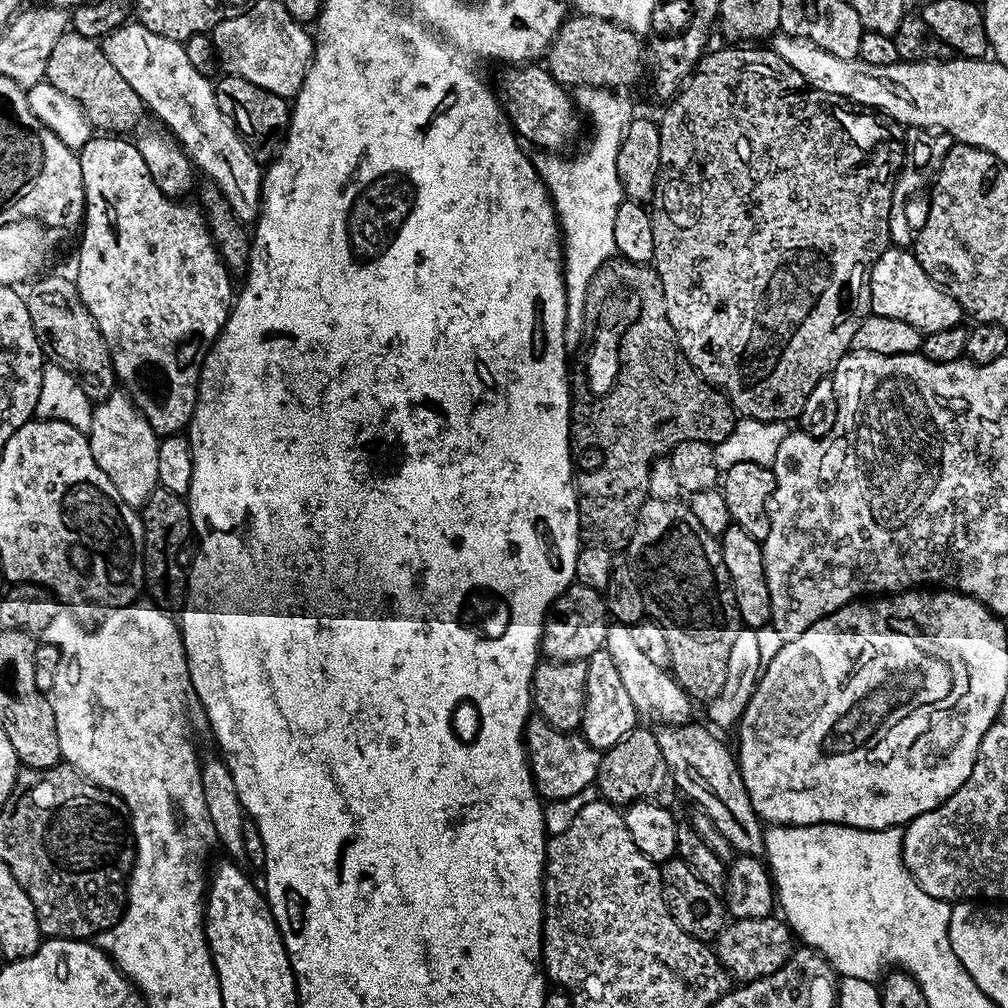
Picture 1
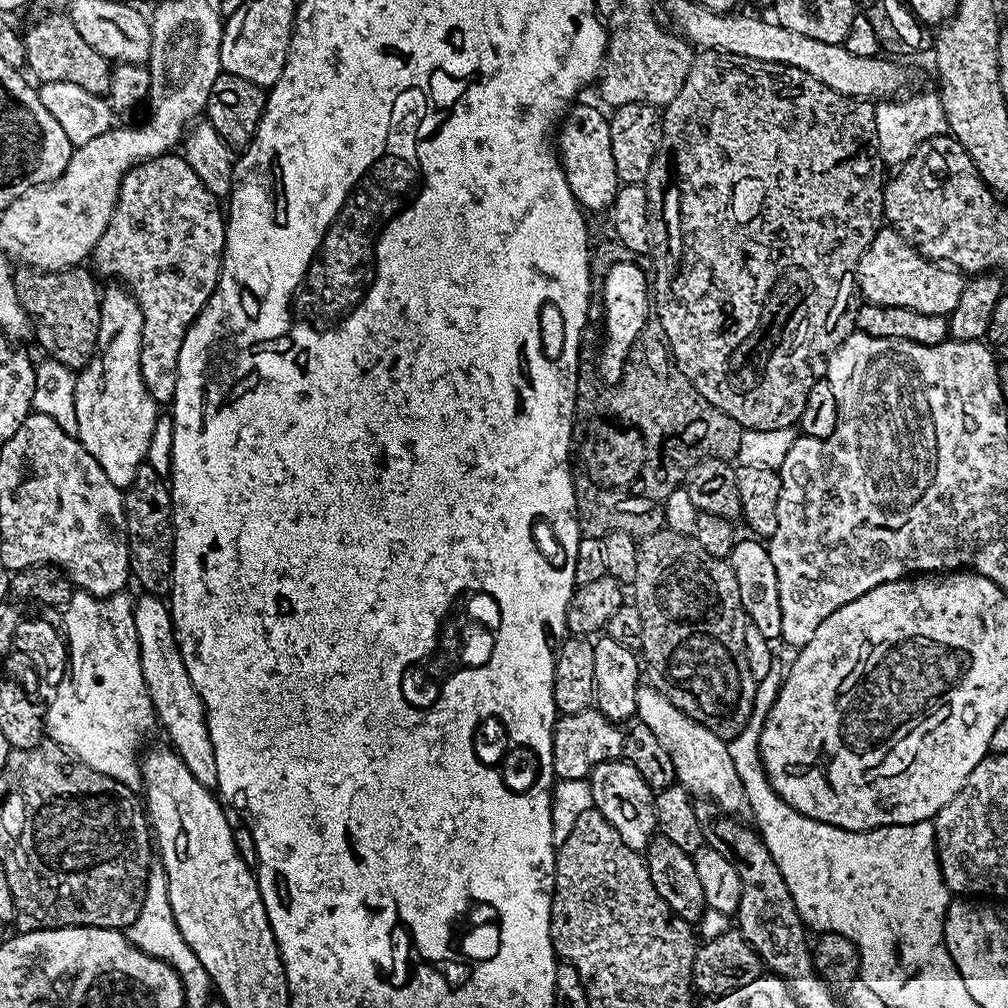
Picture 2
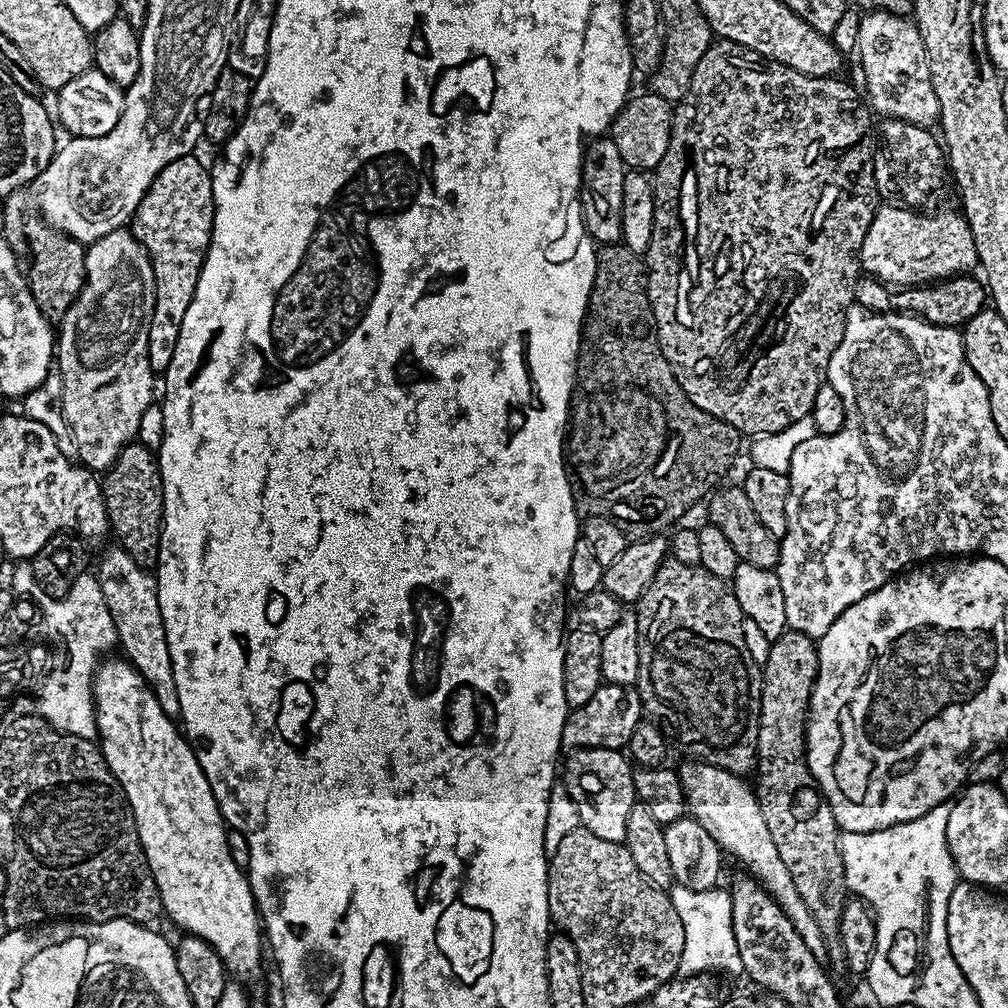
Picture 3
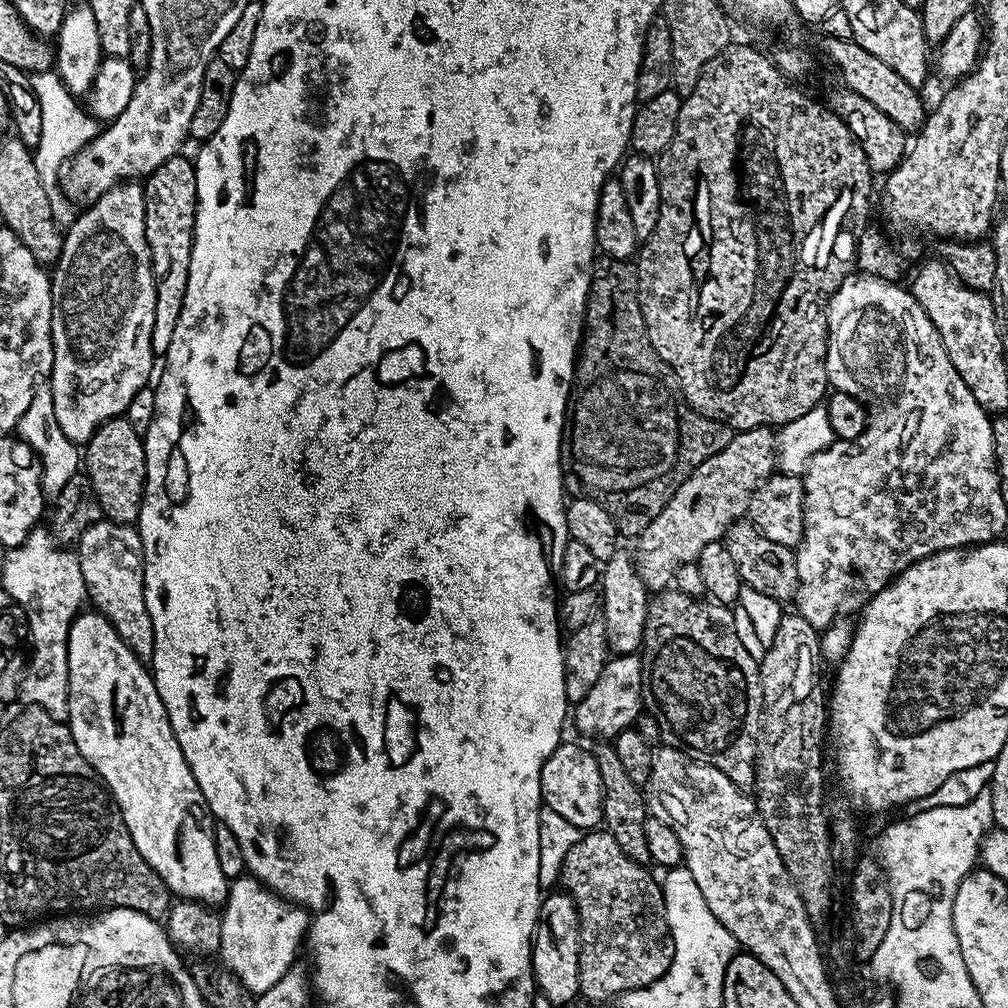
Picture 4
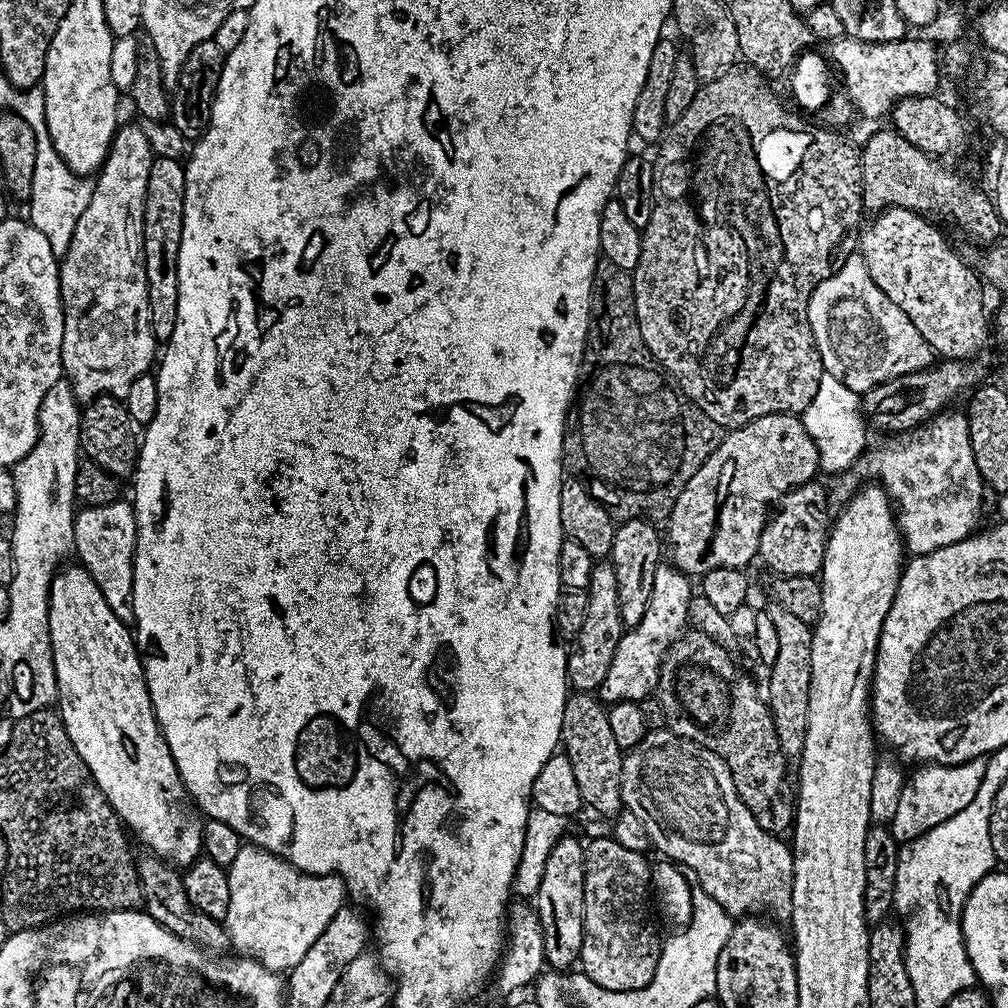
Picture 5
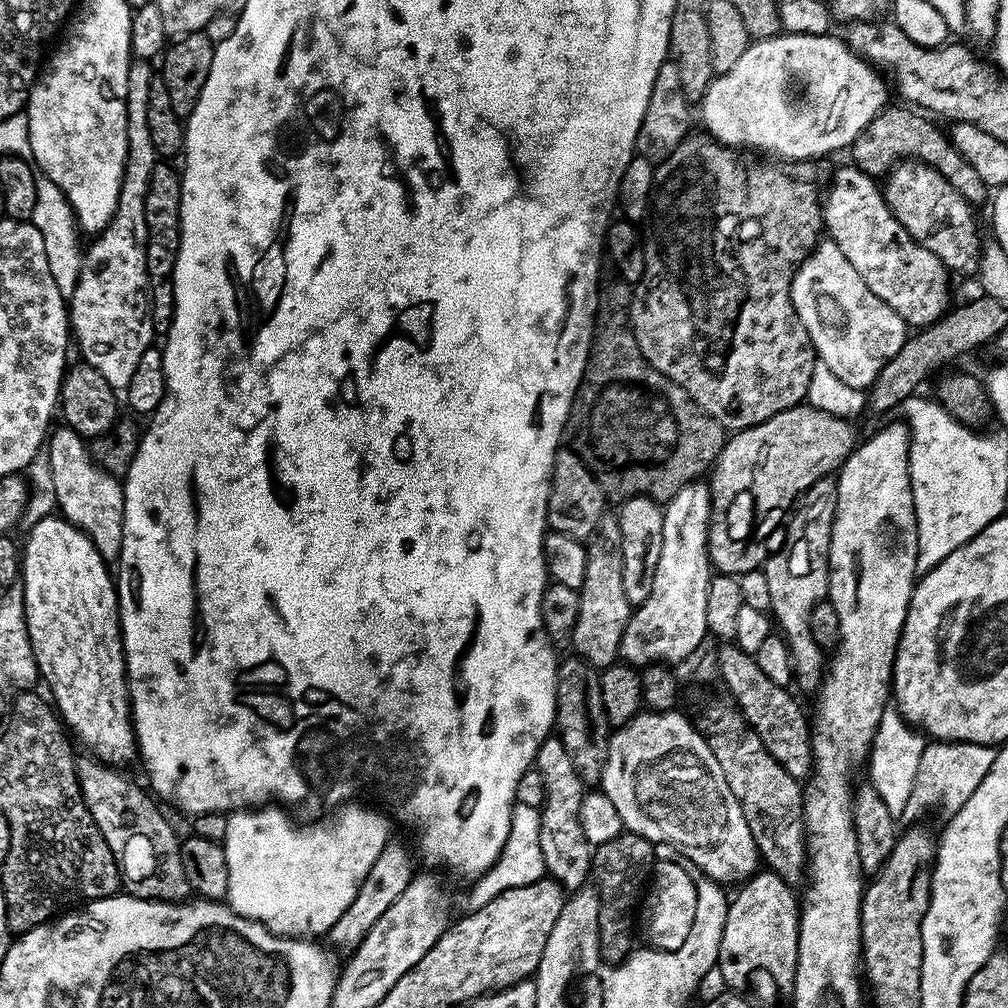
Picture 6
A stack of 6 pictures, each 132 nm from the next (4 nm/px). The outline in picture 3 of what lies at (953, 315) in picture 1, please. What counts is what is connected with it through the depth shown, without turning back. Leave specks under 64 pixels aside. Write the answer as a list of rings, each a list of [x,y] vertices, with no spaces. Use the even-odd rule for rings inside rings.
[[[892,202],[885,203],[885,206],[877,207],[874,218],[870,222],[870,230],[866,230],[866,238],[862,242],[862,250],[860,251],[860,267],[867,275],[874,277],[876,280],[881,280],[884,284],[889,286],[895,286],[900,290],[907,290],[917,286],[931,286],[938,280],[946,280],[953,276],[962,276],[973,271],[977,267],[978,261],[976,258],[976,247],[974,246],[974,238],[972,237],[972,231],[968,225],[968,221],[964,219],[963,215],[959,211],[956,212],[952,208],[940,208],[937,212],[920,212],[924,210],[913,210],[908,206],[899,206],[895,208]]]

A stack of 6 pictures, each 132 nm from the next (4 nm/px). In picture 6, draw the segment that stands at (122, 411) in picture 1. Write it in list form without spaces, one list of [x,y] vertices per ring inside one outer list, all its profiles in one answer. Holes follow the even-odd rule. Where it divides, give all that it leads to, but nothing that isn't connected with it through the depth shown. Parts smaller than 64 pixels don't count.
[[[133,59],[128,71],[128,93],[126,94],[126,142],[128,157],[124,167],[122,186],[118,194],[118,206],[112,221],[95,237],[92,245],[86,248],[81,262],[81,274],[74,287],[74,294],[67,301],[68,322],[74,344],[80,347],[79,359],[88,364],[110,386],[117,390],[127,389],[130,377],[138,367],[138,358],[148,348],[153,347],[154,329],[150,307],[150,285],[146,270],[146,186],[150,186],[150,174],[158,163],[154,141],[150,139],[150,125],[146,122],[146,110],[150,106],[150,82],[154,75],[152,64],[147,59]]]

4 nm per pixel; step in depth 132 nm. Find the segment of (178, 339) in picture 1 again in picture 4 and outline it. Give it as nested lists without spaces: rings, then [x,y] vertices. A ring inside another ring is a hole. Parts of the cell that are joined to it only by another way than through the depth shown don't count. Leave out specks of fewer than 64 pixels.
[[[184,154],[171,156],[146,177],[143,186],[146,242],[152,255],[152,273],[156,275],[152,355],[163,358],[168,353],[170,338],[174,338],[174,326],[178,326],[182,302],[186,298],[192,235],[196,221],[195,163],[189,157],[187,160]]]

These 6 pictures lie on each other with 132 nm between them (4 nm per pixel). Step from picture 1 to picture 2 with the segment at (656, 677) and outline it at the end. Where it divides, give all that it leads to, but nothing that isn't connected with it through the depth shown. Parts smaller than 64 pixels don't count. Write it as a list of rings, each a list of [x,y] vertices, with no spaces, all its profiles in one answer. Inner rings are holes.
[[[641,686],[638,690],[635,719],[650,729],[658,738],[658,742],[662,742],[666,754],[670,754],[670,759],[674,761],[677,781],[683,784],[693,797],[705,796],[706,799],[713,800],[724,811],[721,813],[732,818],[744,818],[749,815],[746,790],[742,790],[742,778],[738,778],[738,770],[734,770],[734,761],[730,758],[728,740],[725,737],[714,734],[710,729],[694,722],[694,718],[678,710],[678,706],[670,702],[670,698],[666,698],[659,690],[651,686]]]

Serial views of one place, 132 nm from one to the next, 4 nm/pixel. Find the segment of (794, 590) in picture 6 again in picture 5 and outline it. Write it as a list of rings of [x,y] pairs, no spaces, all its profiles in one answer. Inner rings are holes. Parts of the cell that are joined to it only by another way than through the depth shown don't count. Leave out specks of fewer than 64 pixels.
[[[819,479],[800,484],[780,499],[778,507],[771,513],[768,524],[760,535],[759,559],[770,571],[781,576],[816,576],[824,567],[824,546],[828,543],[830,516],[824,511],[828,508],[828,492],[820,485]]]

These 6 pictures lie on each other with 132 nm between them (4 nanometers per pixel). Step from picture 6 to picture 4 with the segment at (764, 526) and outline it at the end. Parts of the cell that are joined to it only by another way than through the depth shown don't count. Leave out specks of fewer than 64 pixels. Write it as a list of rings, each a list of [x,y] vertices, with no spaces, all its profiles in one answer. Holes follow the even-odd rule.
[[[771,427],[737,431],[732,441],[721,452],[714,454],[712,458],[706,458],[706,462],[702,462],[702,466],[698,466],[690,474],[690,478],[682,482],[682,486],[678,486],[662,514],[658,514],[658,518],[654,518],[650,526],[646,526],[640,532],[640,549],[635,549],[634,559],[638,576],[648,587],[649,593],[659,594],[665,591],[673,583],[680,566],[696,562],[698,554],[702,554],[702,550],[706,550],[710,542],[723,540],[731,524],[745,519],[754,490],[758,490],[762,481],[776,471],[776,432]]]

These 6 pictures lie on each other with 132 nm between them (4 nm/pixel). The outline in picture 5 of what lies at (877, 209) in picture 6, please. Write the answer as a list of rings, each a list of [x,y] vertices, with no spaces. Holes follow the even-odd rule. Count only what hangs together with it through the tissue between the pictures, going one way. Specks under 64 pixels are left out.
[[[886,208],[873,215],[872,221],[863,225],[860,236],[859,255],[864,257],[866,270],[870,270],[870,278],[914,322],[918,334],[926,338],[937,357],[945,360],[975,359],[990,340],[990,318],[984,310],[984,290],[980,277],[975,269],[965,263],[963,255],[948,245],[948,240],[921,213],[912,212],[909,208]]]

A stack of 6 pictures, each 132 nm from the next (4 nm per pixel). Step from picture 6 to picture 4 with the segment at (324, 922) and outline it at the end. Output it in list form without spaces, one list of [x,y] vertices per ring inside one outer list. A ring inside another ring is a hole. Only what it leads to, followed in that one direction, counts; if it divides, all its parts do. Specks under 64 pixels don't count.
[[[245,874],[239,880],[231,881],[228,890],[228,899],[222,908],[222,938],[220,939],[219,959],[224,967],[230,969],[235,976],[253,994],[259,994],[270,990],[282,974],[291,968],[297,959],[296,951],[301,951],[306,940],[306,933],[310,923],[310,916],[305,909],[284,900],[277,896],[275,892],[264,887],[255,876]]]

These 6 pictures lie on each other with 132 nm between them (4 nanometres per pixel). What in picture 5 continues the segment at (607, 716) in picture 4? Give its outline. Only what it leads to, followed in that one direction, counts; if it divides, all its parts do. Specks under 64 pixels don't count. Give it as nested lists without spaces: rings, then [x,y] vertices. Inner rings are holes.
[[[668,562],[658,566],[654,574],[654,590],[650,590],[650,606],[646,606],[642,622],[627,629],[618,642],[618,650],[614,650],[614,659],[610,661],[610,670],[598,689],[598,695],[605,705],[611,706],[623,700],[639,702],[657,691],[664,654],[689,627],[688,601],[693,595],[693,581],[679,568]]]

